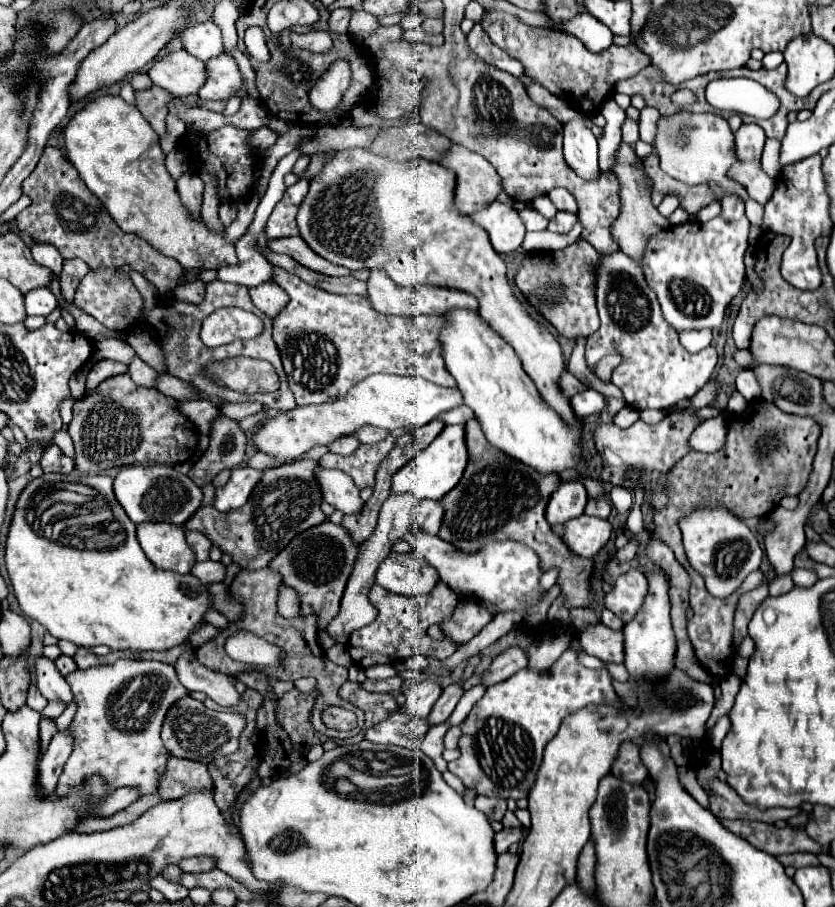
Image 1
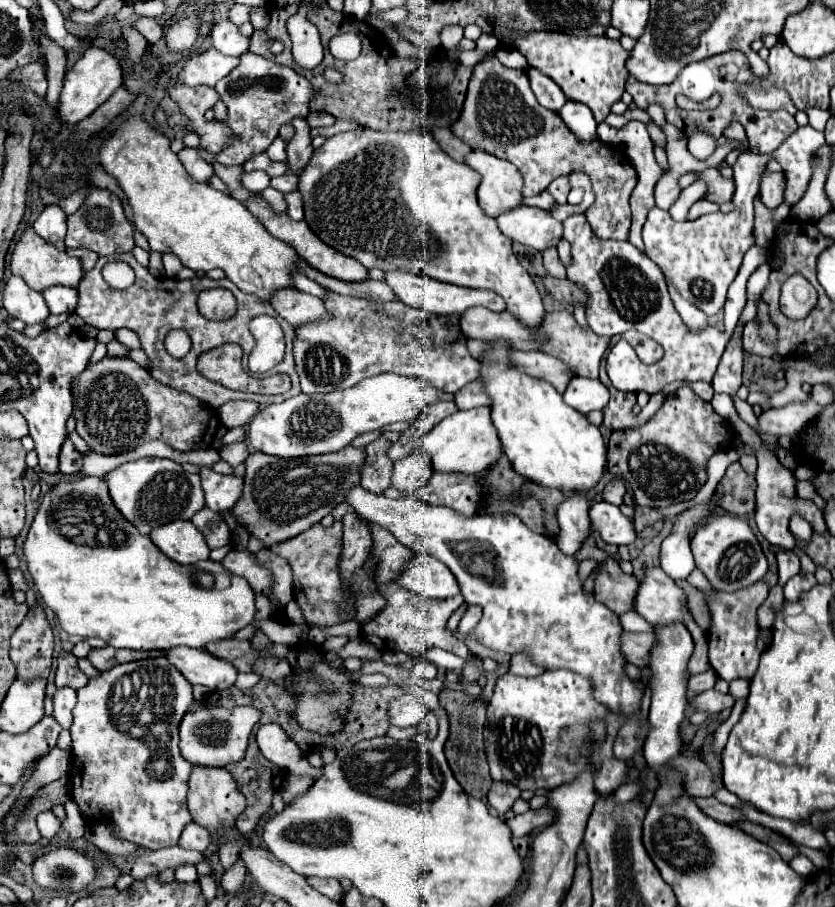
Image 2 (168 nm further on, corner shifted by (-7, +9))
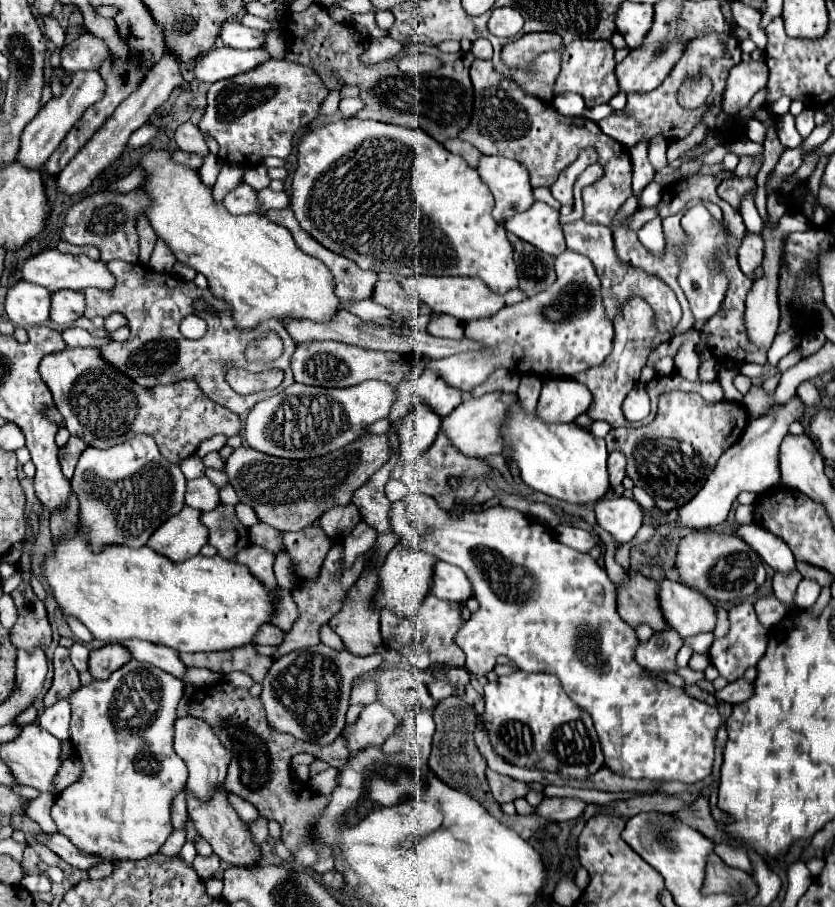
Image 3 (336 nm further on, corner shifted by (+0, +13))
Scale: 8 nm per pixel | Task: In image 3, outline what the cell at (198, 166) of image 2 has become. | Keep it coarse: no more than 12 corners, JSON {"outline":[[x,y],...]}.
{"outline":[[181,124],[175,142],[181,150],[209,154],[197,124]]}

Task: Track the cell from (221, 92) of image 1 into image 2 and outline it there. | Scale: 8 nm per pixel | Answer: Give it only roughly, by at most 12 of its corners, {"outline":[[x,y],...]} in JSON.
{"outline":[[252,52],[216,84],[234,142],[207,162],[242,166],[308,116],[310,82]]}

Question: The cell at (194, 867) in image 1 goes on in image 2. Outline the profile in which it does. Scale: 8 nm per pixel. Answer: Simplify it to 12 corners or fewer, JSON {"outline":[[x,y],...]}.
{"outline":[[196,822],[184,828],[178,846],[204,852],[208,830]]}

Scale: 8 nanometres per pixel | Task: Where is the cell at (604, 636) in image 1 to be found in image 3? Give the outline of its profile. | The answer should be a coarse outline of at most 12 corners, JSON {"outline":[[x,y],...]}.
{"outline":[[675,630],[639,644],[637,662],[651,672],[677,672],[683,638]]}

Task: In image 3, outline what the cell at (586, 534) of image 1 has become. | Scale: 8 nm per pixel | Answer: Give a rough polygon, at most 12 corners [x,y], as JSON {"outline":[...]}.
{"outline":[[629,496],[603,498],[597,524],[619,544],[629,542],[645,520]]}

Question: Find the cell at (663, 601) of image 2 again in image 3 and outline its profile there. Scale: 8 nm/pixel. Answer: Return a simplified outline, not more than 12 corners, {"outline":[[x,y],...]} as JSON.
{"outline":[[663,578],[665,620],[683,638],[715,630],[717,612],[703,594]]}

